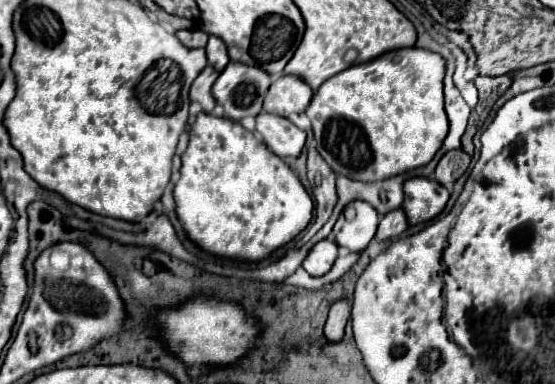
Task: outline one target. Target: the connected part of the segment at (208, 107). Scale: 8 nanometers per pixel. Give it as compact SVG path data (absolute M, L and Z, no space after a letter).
M206 66L206 68L202 70L202 74L194 80L192 88L190 88L190 100L200 102L202 108L204 108L204 112L212 112L214 106L216 106L216 100L214 100L210 88L212 88L212 84L216 82L218 76L220 76L220 74L218 74L214 68Z

